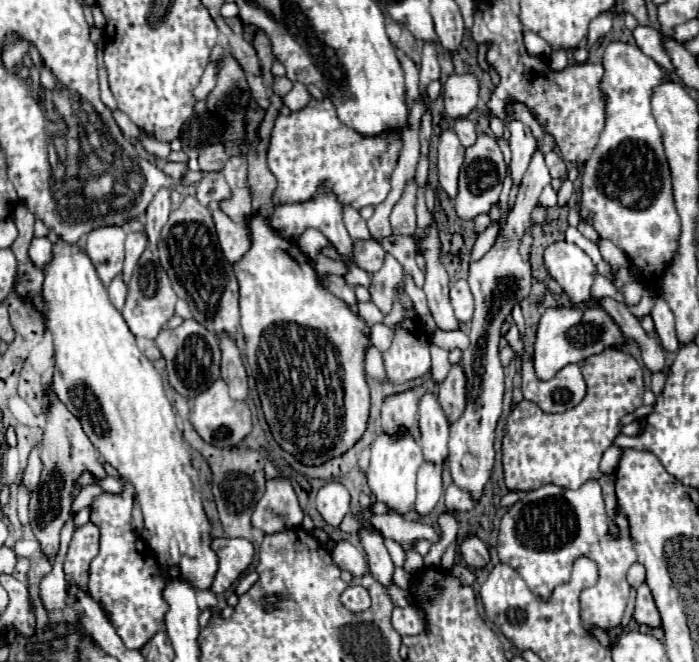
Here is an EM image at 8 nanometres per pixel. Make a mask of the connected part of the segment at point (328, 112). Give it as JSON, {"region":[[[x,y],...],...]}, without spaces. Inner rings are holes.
{"region":[[[312,99],[302,111],[276,119],[268,149],[268,167],[278,181],[274,203],[312,199],[312,195],[326,185],[336,191],[342,205],[350,203],[354,209],[366,205],[376,207],[390,193],[390,175],[396,167],[400,149],[400,135],[396,135],[396,139],[360,139],[356,131],[348,131],[348,127],[340,123],[328,99]]]}

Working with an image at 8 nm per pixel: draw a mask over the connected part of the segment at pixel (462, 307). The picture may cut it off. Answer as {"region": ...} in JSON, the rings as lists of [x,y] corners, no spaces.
{"region":[[[458,279],[450,287],[450,299],[452,299],[452,307],[454,307],[458,321],[468,323],[472,319],[472,313],[474,313],[474,299],[472,299],[470,287],[464,279]]]}

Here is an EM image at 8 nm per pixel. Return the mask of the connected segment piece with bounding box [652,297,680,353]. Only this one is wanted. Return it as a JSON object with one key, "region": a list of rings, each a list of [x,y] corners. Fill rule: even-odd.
{"region":[[[662,297],[652,307],[652,317],[654,317],[654,323],[656,323],[656,333],[660,337],[660,345],[668,353],[676,353],[680,349],[680,343],[678,343],[678,337],[676,337],[676,331],[674,331],[674,313],[670,311],[668,303]]]}

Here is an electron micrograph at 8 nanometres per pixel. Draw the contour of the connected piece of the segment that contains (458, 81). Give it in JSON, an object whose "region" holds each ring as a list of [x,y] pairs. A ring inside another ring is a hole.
{"region":[[[470,73],[450,75],[442,89],[444,113],[452,119],[468,117],[478,103],[478,79]]]}

